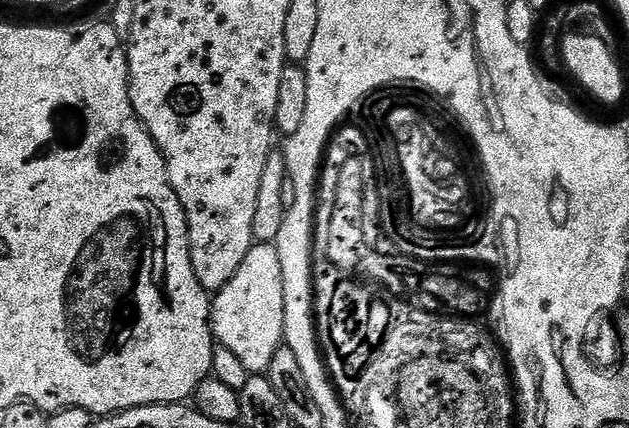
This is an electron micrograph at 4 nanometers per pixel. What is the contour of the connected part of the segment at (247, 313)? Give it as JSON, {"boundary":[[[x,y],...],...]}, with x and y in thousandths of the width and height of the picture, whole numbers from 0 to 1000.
{"boundary":[[[404,570],[380,633],[337,696],[335,757],[343,804],[375,829],[397,876],[426,874],[431,843],[453,794],[450,624],[444,624],[439,570]]]}

